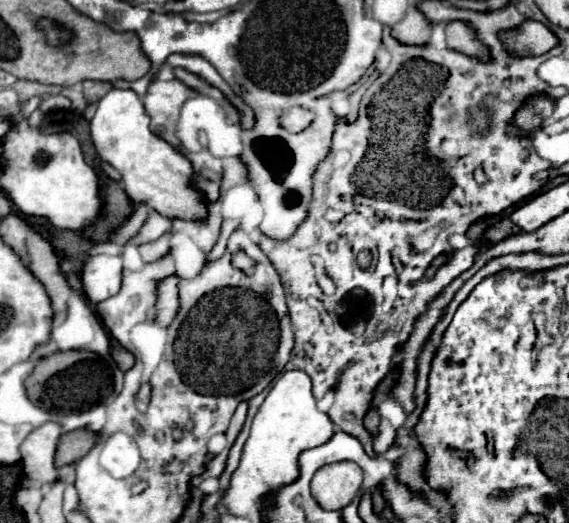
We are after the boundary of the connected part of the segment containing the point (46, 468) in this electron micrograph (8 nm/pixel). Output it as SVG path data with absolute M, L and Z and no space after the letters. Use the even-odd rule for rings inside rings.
M46 422L36 428L20 446L24 472L30 480L52 486L60 480L60 468L56 466L56 448L62 436L62 426L58 422Z

